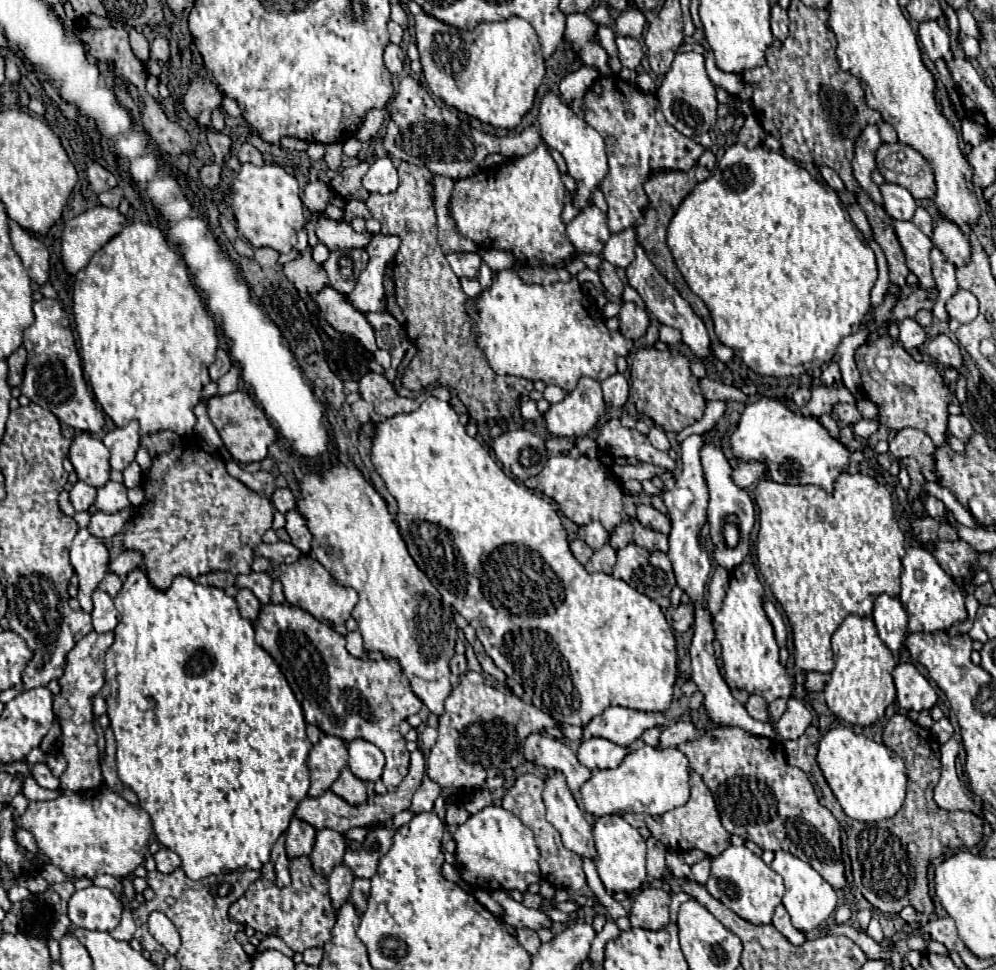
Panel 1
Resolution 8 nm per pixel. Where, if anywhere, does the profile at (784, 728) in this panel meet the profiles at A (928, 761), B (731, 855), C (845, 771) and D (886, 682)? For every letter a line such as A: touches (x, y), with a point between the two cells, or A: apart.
A: touches (799, 737)
B: apart
C: apart
D: apart

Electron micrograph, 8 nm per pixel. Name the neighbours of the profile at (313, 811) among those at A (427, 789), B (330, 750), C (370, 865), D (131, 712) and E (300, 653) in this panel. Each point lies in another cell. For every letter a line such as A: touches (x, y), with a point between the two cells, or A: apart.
A: touches (415, 791)
B: touches (318, 796)
C: touches (378, 824)
D: touches (298, 804)
E: touches (404, 776)

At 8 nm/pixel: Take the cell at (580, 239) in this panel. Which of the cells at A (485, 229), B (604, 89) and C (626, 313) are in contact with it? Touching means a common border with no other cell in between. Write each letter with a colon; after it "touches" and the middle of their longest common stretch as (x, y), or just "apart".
A: touches (570, 242)
B: touches (607, 224)
C: apart

